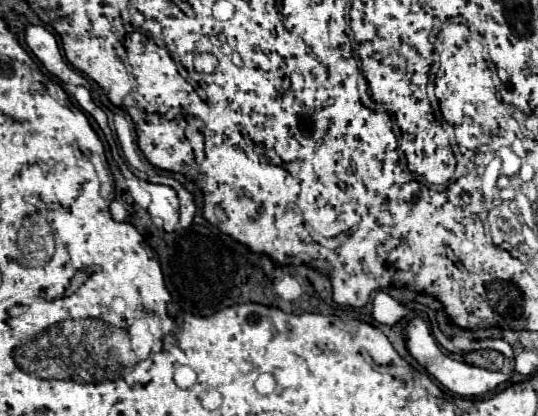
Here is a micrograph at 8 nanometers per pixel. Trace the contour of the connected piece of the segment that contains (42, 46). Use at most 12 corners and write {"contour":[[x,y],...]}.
{"contour":[[27,26],[25,42],[47,72],[65,84],[89,80],[63,60],[57,40],[43,26]]}

